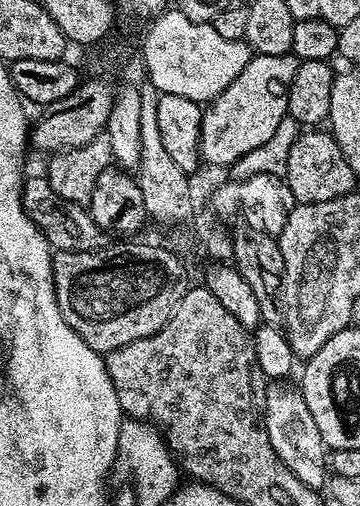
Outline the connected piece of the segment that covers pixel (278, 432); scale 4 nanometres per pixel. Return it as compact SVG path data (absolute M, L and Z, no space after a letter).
M288 379L274 380L265 389L265 429L271 438L271 446L275 446L275 454L308 488L324 489L327 484L327 449L319 434L319 426L315 426L315 418L311 418L311 410L307 410L307 402L303 398L300 387Z

